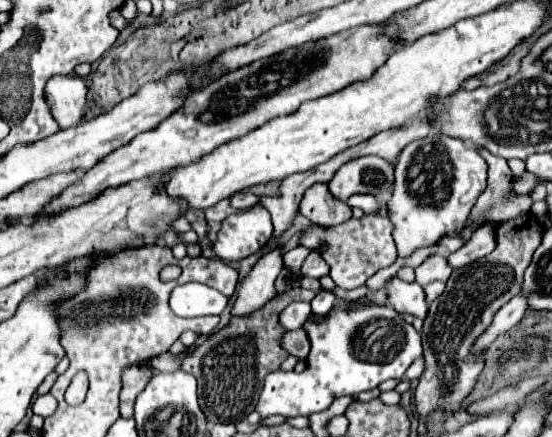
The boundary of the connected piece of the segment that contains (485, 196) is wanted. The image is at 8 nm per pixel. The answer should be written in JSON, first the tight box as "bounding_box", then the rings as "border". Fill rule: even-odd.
{"bounding_box":[460,150,532,238],"border":[[[480,150],[482,158],[488,164],[488,188],[478,196],[472,212],[470,212],[470,226],[466,226],[460,234],[462,238],[470,238],[470,234],[480,224],[492,224],[516,218],[520,212],[530,210],[532,198],[528,194],[516,194],[510,190],[512,172],[504,158],[498,158],[486,150]]]}

